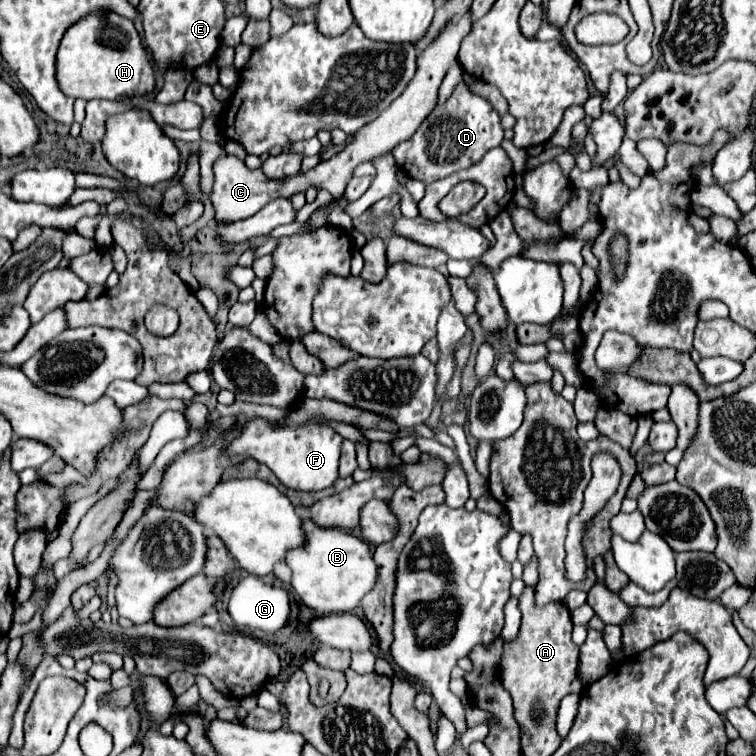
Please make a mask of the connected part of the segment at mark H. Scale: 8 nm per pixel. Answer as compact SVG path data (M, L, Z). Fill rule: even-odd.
M91 12L83 16L83 20L77 20L65 34L57 50L57 78L59 88L65 96L71 98L83 98L83 100L121 100L131 96L141 96L145 92L151 92L155 86L153 68L149 62L149 56L141 44L141 38L129 18L123 18L113 12Z

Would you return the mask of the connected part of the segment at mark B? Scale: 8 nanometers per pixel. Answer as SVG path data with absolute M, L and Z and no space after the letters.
M313 520L303 522L303 532L307 536L305 544L291 548L291 554L285 556L285 562L293 572L293 590L301 602L319 616L351 612L375 584L377 564L373 562L369 544L339 528L319 528Z

